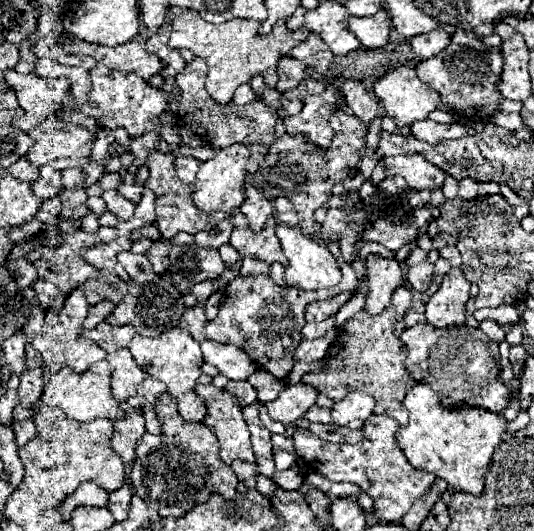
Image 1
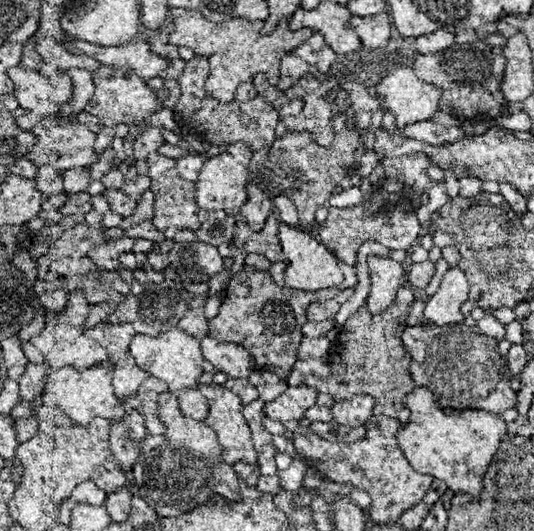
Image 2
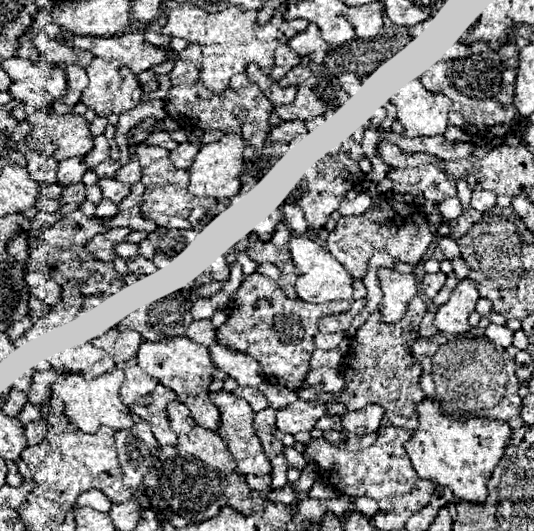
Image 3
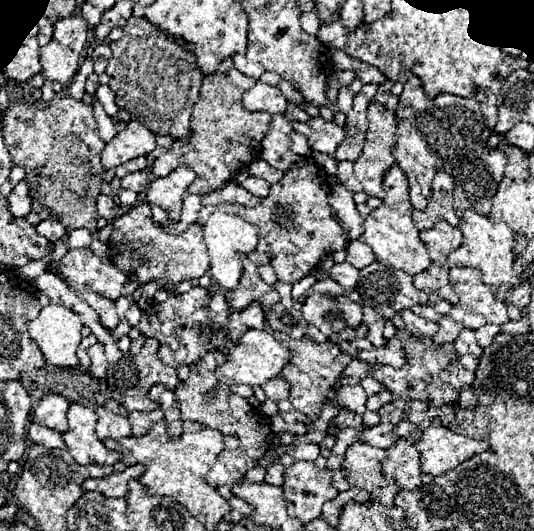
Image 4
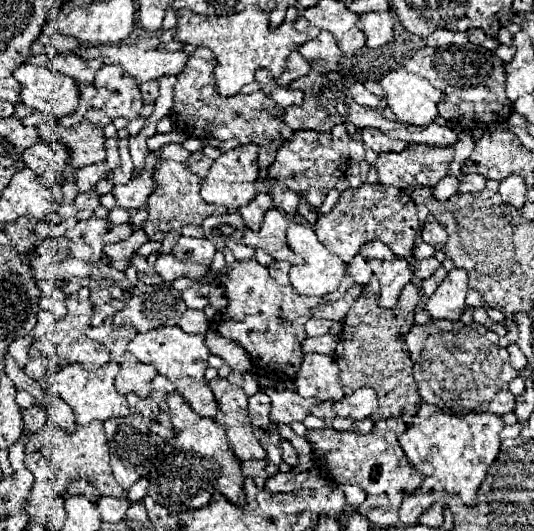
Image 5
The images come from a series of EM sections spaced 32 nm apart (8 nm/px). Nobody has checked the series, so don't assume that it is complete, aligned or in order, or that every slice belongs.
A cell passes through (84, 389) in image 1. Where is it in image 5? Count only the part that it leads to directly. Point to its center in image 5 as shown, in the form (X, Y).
(91, 394)

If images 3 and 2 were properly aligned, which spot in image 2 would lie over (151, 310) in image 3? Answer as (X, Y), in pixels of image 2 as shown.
(144, 302)

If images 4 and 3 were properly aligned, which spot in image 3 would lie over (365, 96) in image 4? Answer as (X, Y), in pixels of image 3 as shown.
(280, 472)

